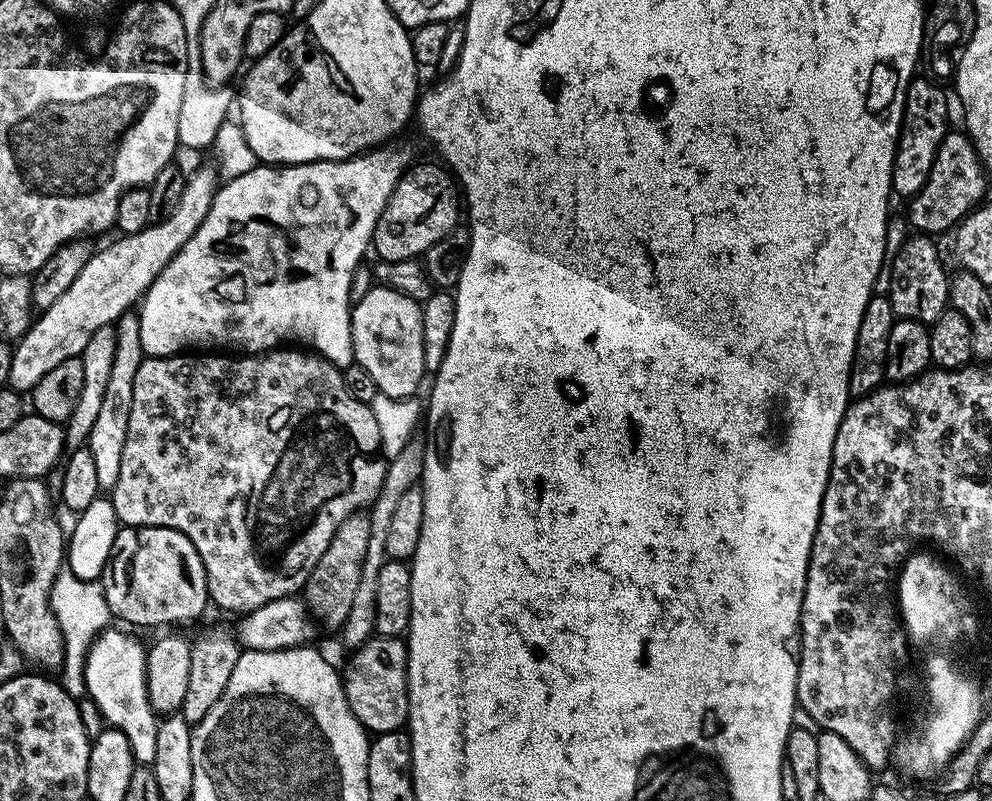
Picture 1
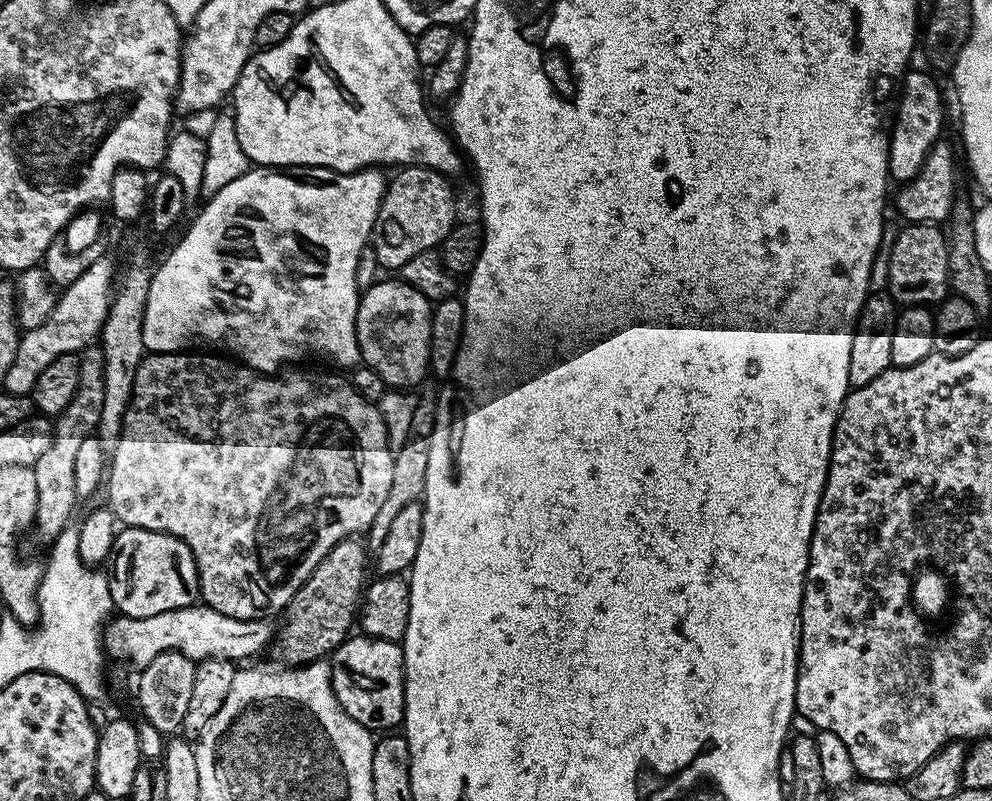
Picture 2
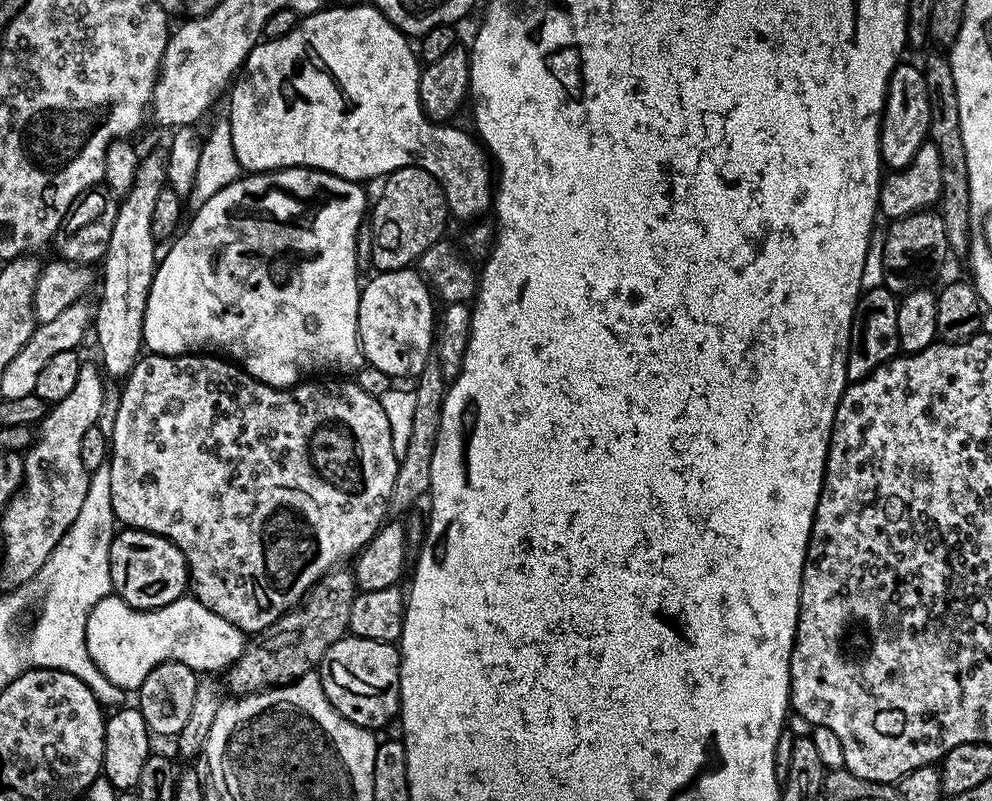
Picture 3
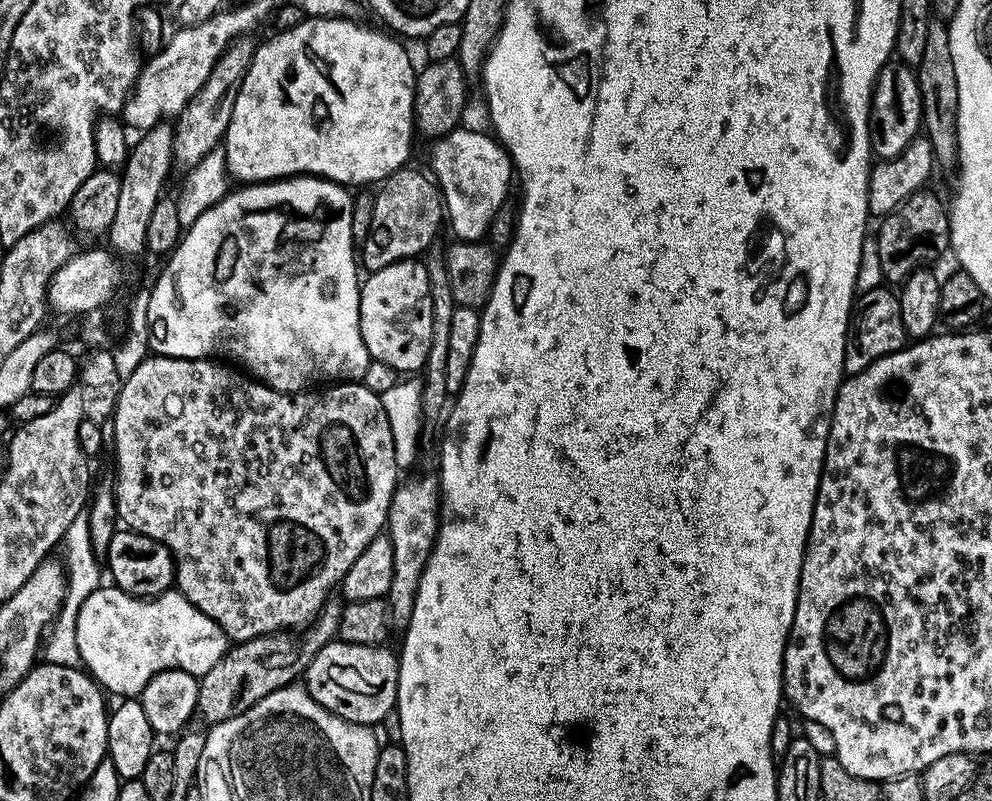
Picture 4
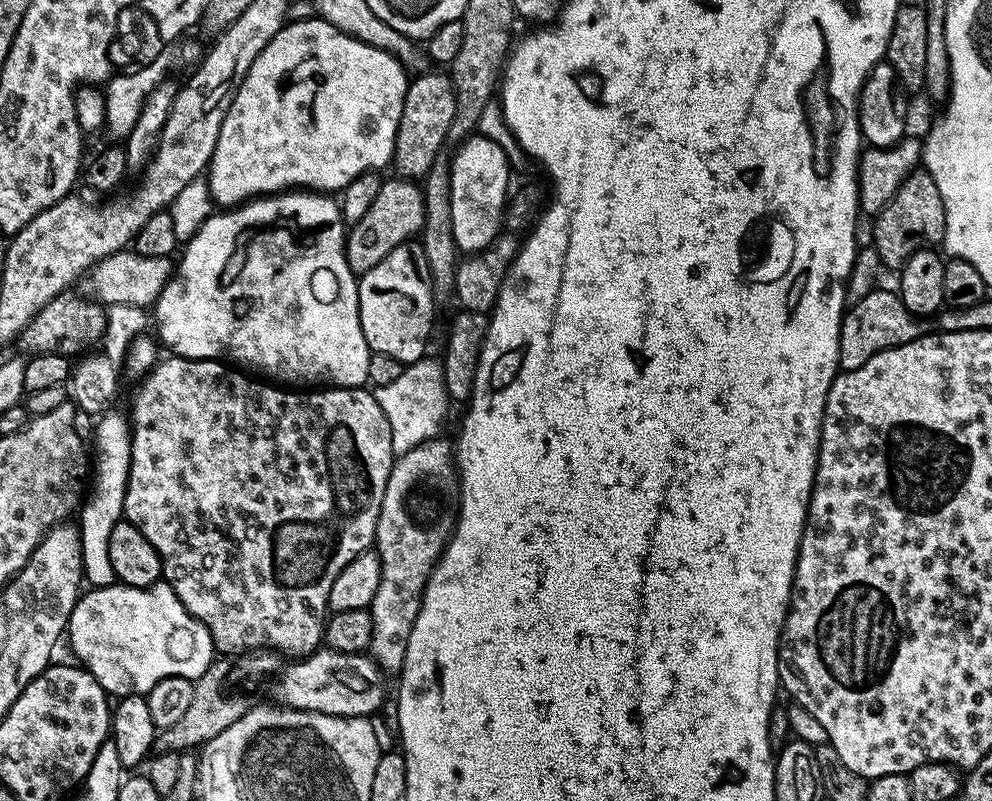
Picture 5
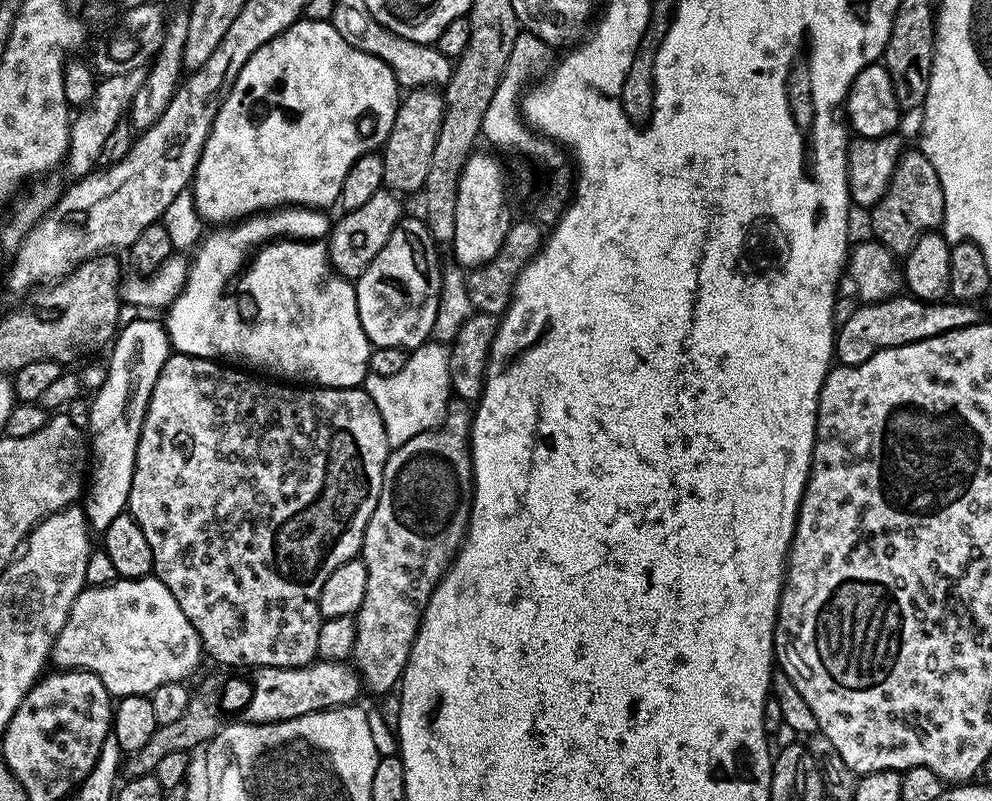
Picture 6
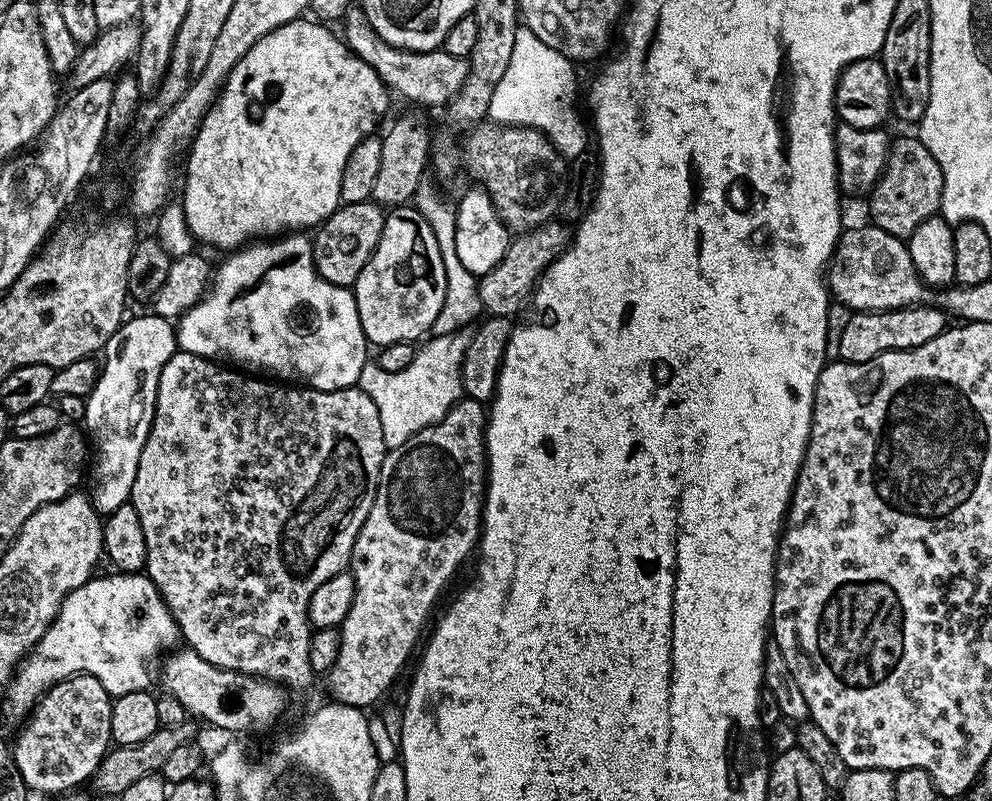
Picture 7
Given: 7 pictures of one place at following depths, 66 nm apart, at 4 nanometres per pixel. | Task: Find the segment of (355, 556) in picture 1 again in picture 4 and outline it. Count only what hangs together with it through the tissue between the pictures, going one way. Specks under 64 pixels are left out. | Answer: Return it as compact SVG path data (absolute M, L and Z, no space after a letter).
M325 600L316 619L303 630L273 632L270 636L233 643L228 653L214 662L213 668L206 675L199 677L200 689L196 703L199 719L204 719L208 726L220 724L262 702L266 694L274 694L274 690L295 685L307 672L310 662L314 662L314 654L318 654L322 646L337 639L336 631L342 607L341 601L337 600Z

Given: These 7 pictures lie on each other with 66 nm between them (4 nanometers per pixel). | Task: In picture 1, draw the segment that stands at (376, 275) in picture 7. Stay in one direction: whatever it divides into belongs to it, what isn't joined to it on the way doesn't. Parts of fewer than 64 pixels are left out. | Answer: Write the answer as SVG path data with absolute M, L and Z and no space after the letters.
M374 286L370 294L366 294L366 298L362 298L362 302L358 302L352 309L352 354L355 363L361 364L366 374L374 378L374 386L379 395L407 400L417 395L416 387L419 386L420 379L425 379L420 305L421 301L406 294L398 294L398 290Z

